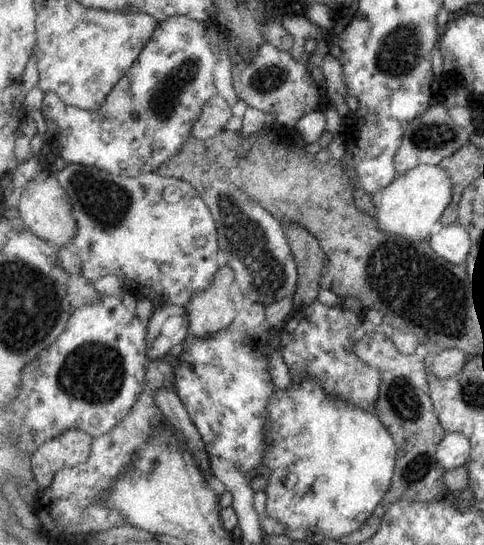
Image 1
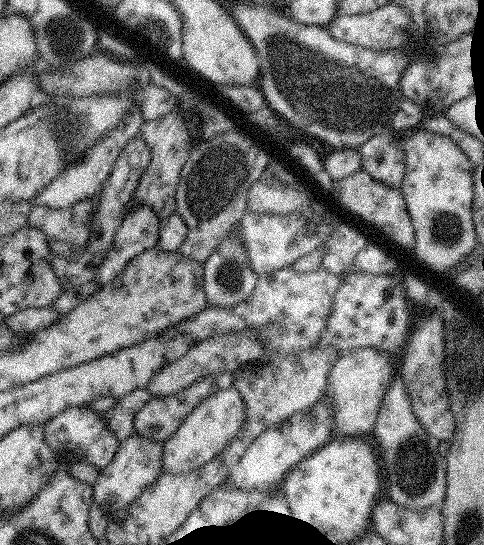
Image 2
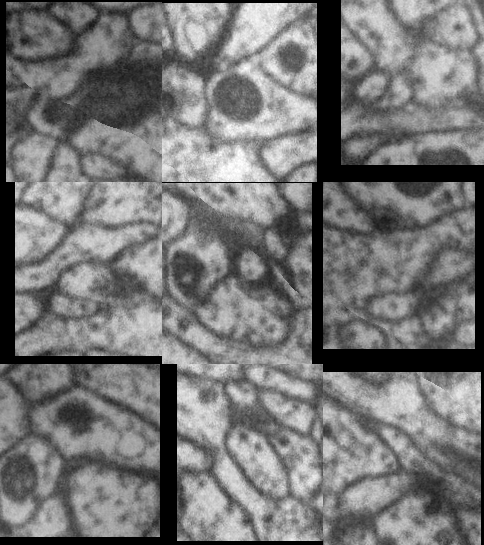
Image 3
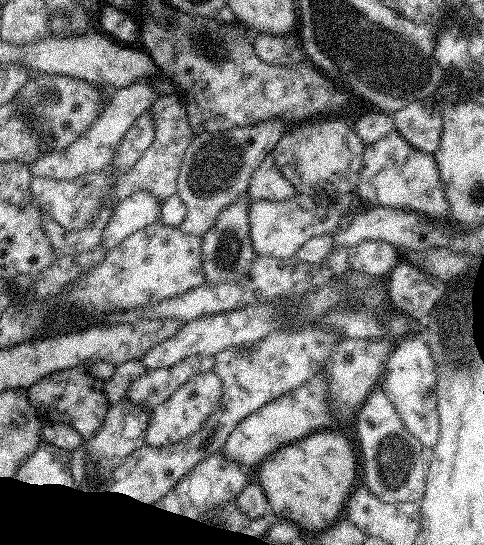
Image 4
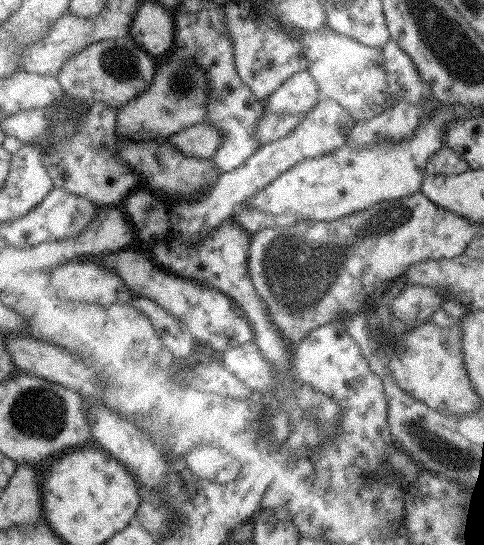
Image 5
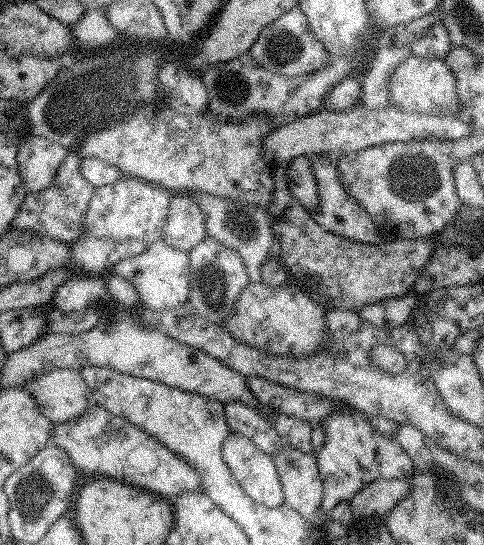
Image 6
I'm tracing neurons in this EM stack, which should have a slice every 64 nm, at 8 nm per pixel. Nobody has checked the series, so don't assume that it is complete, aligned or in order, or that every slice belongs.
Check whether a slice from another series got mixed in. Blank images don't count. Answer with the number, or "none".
1

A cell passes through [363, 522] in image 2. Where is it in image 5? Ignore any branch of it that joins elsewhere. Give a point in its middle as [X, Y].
[86, 497]

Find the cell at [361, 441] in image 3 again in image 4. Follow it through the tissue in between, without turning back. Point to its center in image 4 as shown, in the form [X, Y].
[73, 398]

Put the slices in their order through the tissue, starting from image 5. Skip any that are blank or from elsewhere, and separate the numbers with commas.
5, 3, 6, 4, 2

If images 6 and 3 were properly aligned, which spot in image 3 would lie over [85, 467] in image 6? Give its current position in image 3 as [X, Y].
[72, 451]

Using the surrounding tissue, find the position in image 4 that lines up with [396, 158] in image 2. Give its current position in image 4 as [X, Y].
[431, 125]

